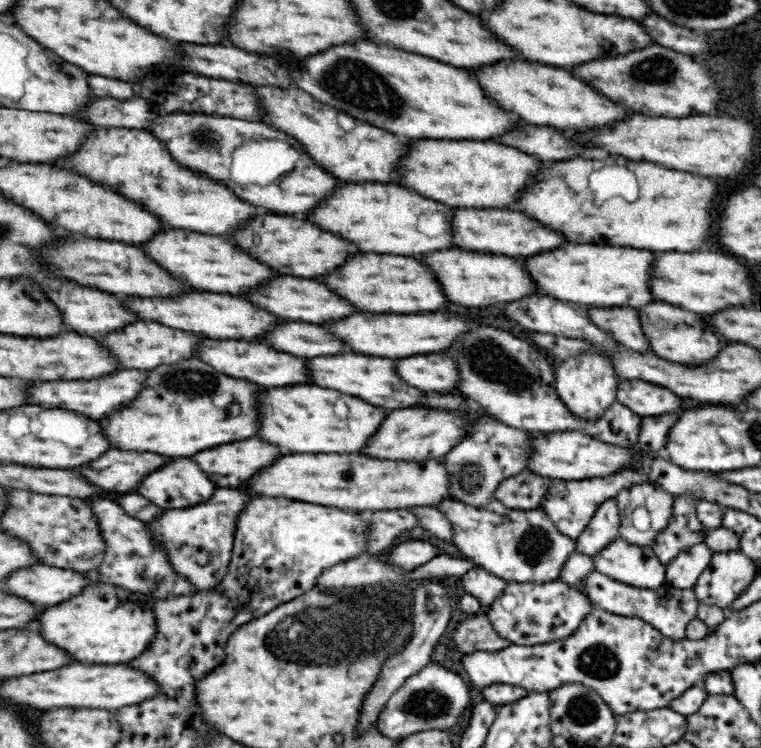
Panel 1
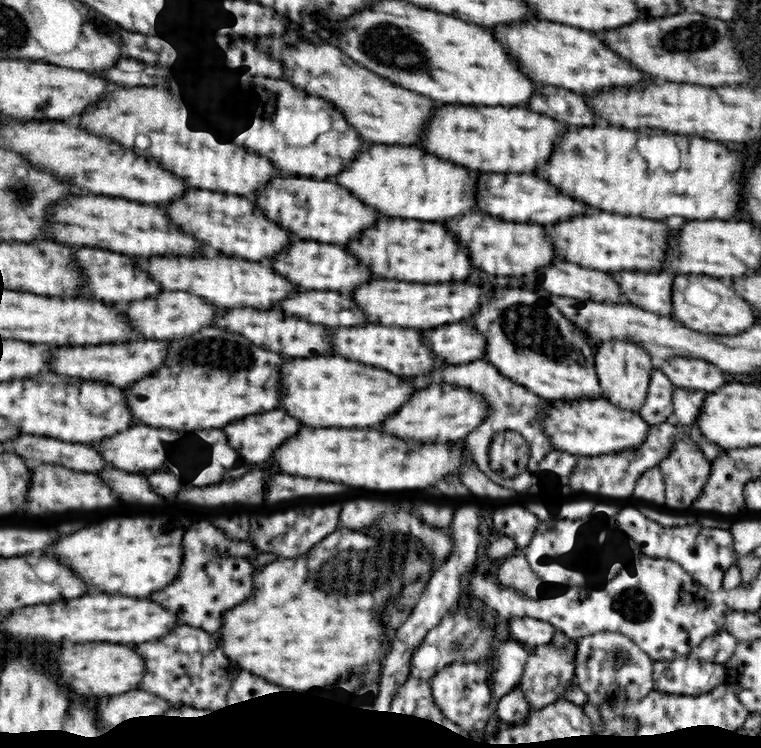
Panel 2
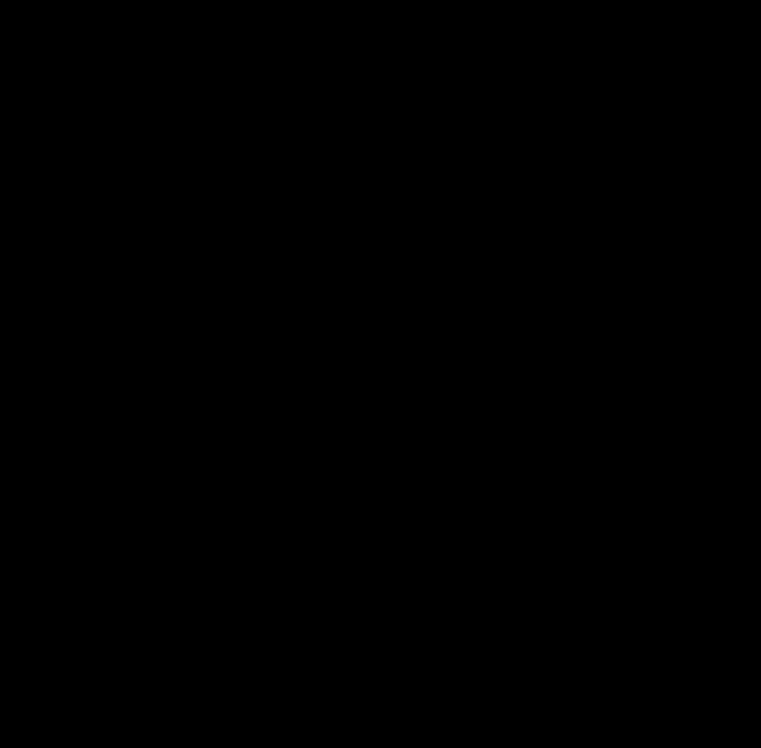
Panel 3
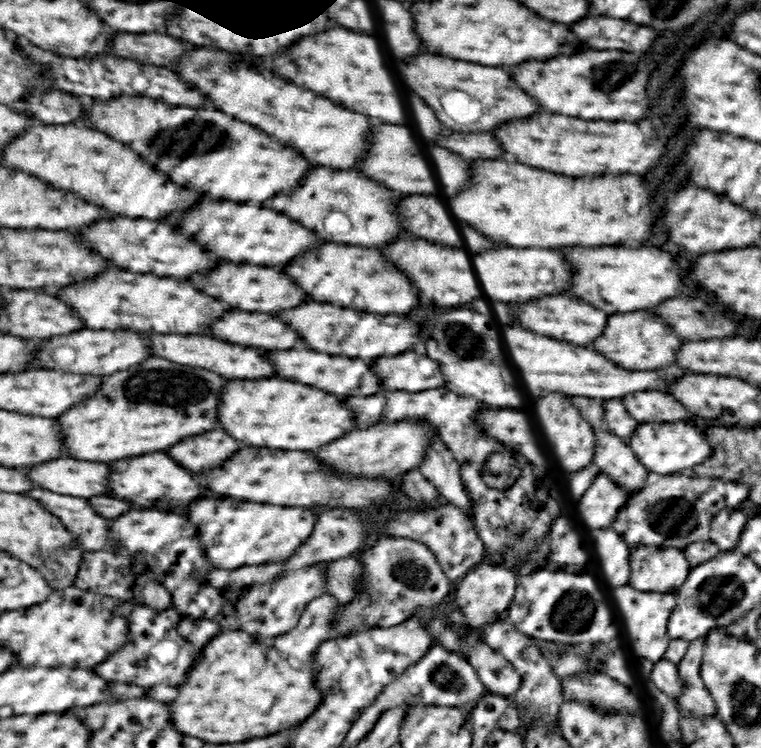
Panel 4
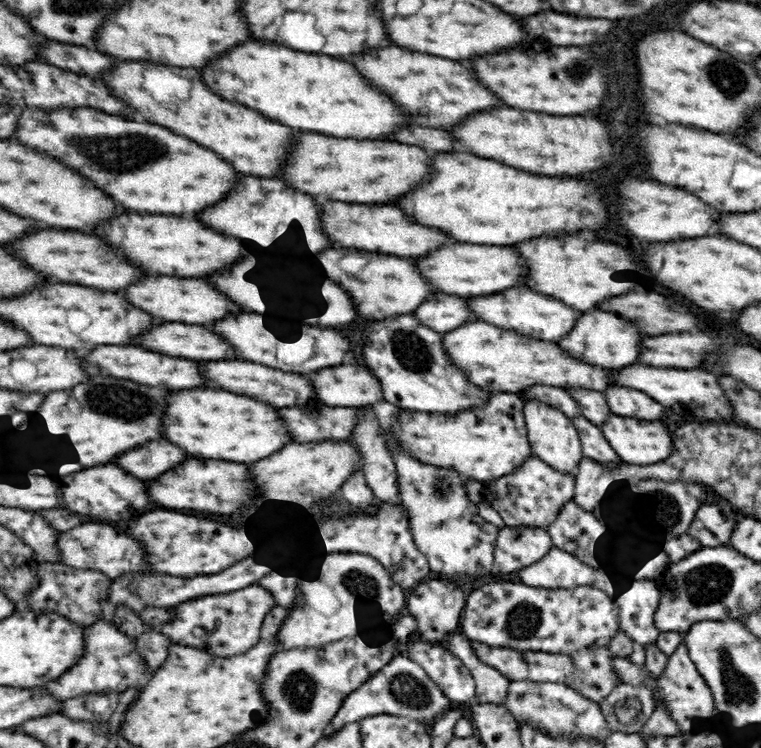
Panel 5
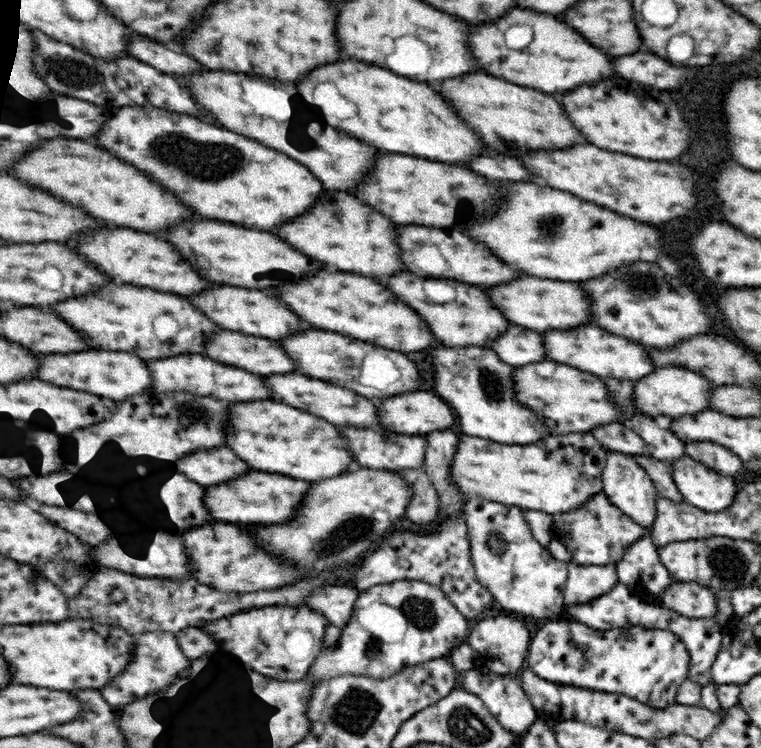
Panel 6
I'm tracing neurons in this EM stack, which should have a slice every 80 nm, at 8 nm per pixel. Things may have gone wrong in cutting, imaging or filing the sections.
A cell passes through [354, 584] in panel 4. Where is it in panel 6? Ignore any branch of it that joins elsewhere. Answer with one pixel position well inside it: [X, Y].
[334, 603]

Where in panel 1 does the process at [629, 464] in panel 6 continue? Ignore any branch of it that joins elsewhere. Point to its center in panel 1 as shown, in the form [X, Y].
[586, 384]

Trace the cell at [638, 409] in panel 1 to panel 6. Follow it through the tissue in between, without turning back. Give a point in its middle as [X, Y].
[711, 454]

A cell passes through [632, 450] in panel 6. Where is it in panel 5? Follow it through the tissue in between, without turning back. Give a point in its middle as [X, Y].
[556, 398]

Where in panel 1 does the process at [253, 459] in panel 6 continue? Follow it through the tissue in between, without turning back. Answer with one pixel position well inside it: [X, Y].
[297, 419]

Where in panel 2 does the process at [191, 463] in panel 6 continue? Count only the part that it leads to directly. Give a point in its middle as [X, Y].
[256, 436]

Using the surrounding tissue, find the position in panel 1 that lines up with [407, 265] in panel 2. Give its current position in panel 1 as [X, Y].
[366, 298]

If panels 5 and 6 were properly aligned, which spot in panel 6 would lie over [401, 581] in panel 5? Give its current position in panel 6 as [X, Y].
[466, 612]

